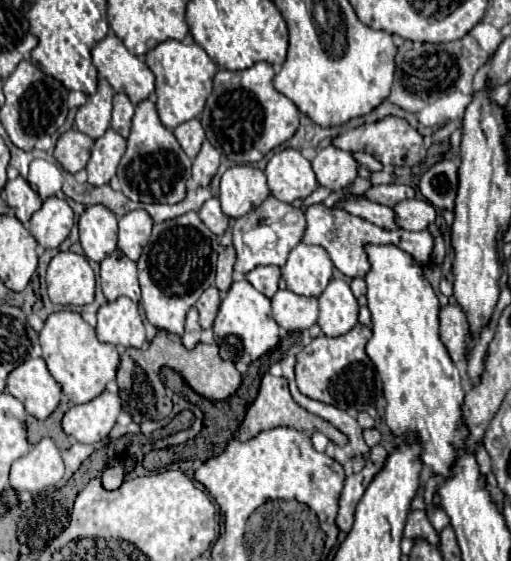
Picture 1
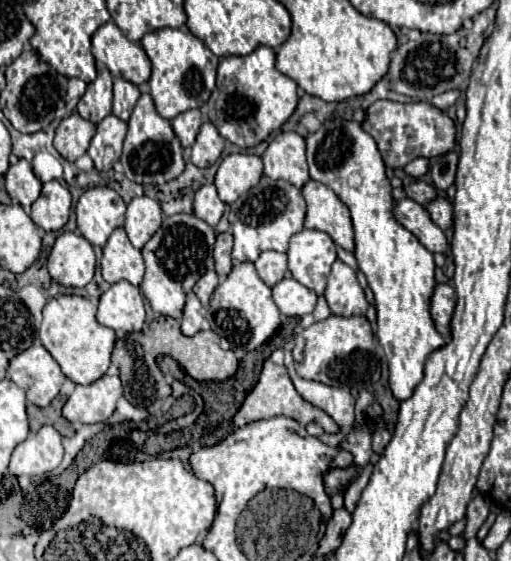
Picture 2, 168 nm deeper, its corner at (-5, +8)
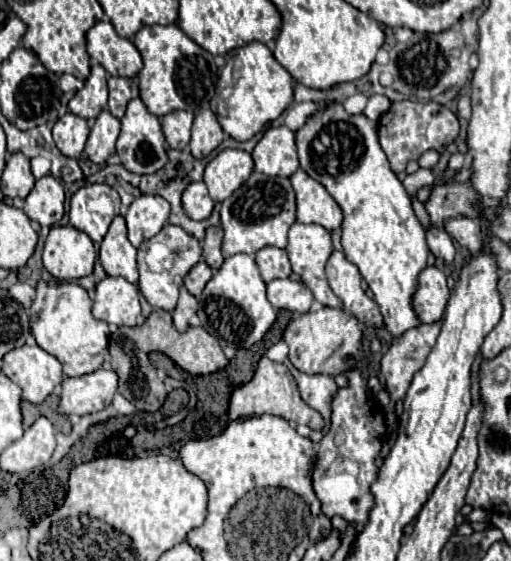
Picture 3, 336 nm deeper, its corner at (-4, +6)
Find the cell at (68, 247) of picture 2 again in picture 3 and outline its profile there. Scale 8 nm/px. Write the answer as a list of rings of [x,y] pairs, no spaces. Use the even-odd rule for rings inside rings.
[[[54,226],[44,244],[44,268],[56,280],[92,274],[96,250],[92,240],[74,226]]]

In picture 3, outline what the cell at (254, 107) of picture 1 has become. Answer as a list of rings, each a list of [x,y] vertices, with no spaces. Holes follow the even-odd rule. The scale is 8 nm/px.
[[[250,42],[236,50],[236,66],[234,66],[234,86],[224,88],[218,96],[218,108],[216,116],[226,134],[230,134],[234,140],[250,140],[256,132],[260,132],[268,122],[276,120],[292,98],[294,80],[290,72],[276,62],[270,48],[262,42]]]

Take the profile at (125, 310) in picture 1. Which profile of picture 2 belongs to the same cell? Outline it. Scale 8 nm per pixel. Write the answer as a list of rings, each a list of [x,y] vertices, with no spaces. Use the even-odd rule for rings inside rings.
[[[121,280],[103,292],[99,298],[97,322],[113,330],[141,332],[145,326],[145,306],[139,288]]]

